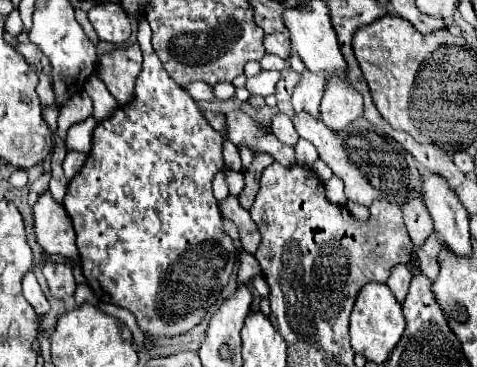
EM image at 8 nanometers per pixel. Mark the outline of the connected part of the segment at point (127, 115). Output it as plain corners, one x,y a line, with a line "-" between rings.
142,19
138,23
138,43
140,49
144,53
144,65
142,71
136,79
136,95
134,101
130,105
122,105
120,109
114,111
114,115
110,115
108,119
100,121
96,131
94,131
94,143
92,143
92,151
88,153
88,159
84,163
84,167
80,169
80,173
68,183
68,191
64,197
64,207
74,223
76,235
78,235
78,251
80,251
80,265
82,265
82,273
88,281
88,285
92,287
92,291
98,295
100,301
104,303
114,303
118,307
128,309
134,317
136,323
140,327
140,331
150,337
150,339
160,339
160,337
176,337
176,335
184,335
188,333
192,327
196,327
206,313
212,307
212,297
214,303
220,297
220,291
226,287
234,263
236,263
236,247
234,241
226,235
224,227
222,227
222,215
218,209
218,201
212,195
212,179
216,175
216,171
220,171
224,167
224,157
222,157
222,135
210,127
210,123
204,119
204,115
200,113
196,101
190,97
190,93
182,87
178,87
168,75
164,65
160,63
160,59
156,57
152,43
150,43
152,31
146,19

